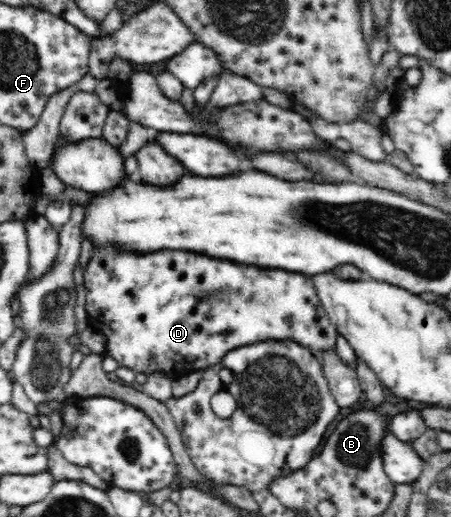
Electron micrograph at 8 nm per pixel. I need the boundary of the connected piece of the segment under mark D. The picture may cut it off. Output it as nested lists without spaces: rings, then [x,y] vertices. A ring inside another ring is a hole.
[[[101,247],[99,251],[92,252],[86,269],[84,270],[84,286],[87,289],[85,311],[88,325],[95,331],[102,333],[106,341],[106,355],[112,357],[121,367],[126,367],[136,374],[149,376],[153,372],[165,372],[169,377],[185,375],[186,373],[207,370],[209,367],[219,364],[230,352],[245,345],[261,343],[269,339],[283,341],[289,339],[315,352],[333,352],[336,350],[335,337],[339,335],[333,322],[325,313],[317,290],[310,276],[294,271],[283,271],[283,269],[263,269],[255,265],[231,263],[227,260],[209,257],[209,255],[197,255],[191,251],[173,251],[173,249],[161,249],[155,253],[127,253],[117,251],[111,247]]]

